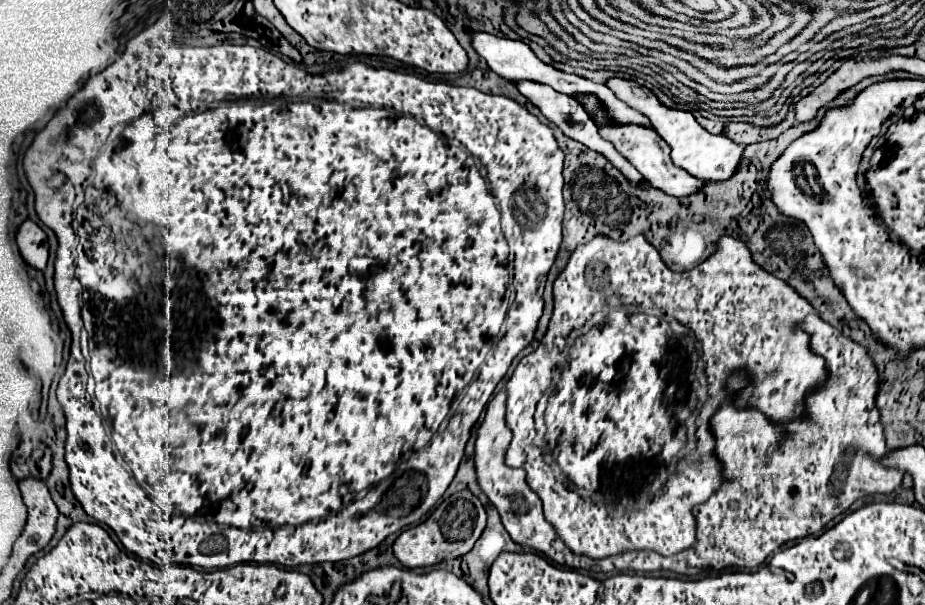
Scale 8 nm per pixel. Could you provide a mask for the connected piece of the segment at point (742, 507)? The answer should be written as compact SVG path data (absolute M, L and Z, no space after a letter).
M808 314L808 318L804 318L804 322L798 326L810 334L812 352L820 354L828 362L828 382L807 393L804 417L786 425L775 424L752 408L740 410L730 398L720 404L710 418L710 430L716 438L716 458L724 462L724 474L728 474L732 482L724 482L724 486L720 486L720 490L716 490L708 502L702 502L692 512L696 518L696 542L692 548L682 550L666 560L656 558L656 562L642 564L642 570L674 570L676 574L684 576L698 576L708 570L720 572L724 568L750 570L764 564L766 558L782 544L820 532L830 520L846 512L858 498L868 494L890 494L902 484L902 470L880 464L888 450L880 424L880 410L876 408L880 372L872 356L836 328L832 330L830 338L830 324L820 320L816 314Z

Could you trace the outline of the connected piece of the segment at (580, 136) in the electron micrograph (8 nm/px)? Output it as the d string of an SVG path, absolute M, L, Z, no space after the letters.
M516 82L516 88L518 88L534 106L538 106L540 112L542 112L550 122L554 122L568 138L578 140L578 142L582 142L586 148L590 148L590 150L600 152L602 156L606 156L606 158L624 174L624 178L626 178L632 186L644 186L642 174L636 172L634 166L632 166L624 156L618 154L618 150L612 146L612 142L604 140L604 138L598 134L596 124L594 124L592 118L586 114L586 110L580 106L580 102L576 102L574 98L570 98L570 96L566 96L566 94L558 94L558 92L552 90L550 86L544 86L544 84L538 84L538 82Z

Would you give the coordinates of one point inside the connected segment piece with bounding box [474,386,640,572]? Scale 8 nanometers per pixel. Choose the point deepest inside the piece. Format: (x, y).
(520, 508)

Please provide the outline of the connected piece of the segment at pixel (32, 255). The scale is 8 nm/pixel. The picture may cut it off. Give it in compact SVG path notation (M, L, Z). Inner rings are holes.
M26 220L18 230L16 242L18 242L22 258L30 266L34 266L38 270L46 268L46 262L48 262L48 236L36 222Z

